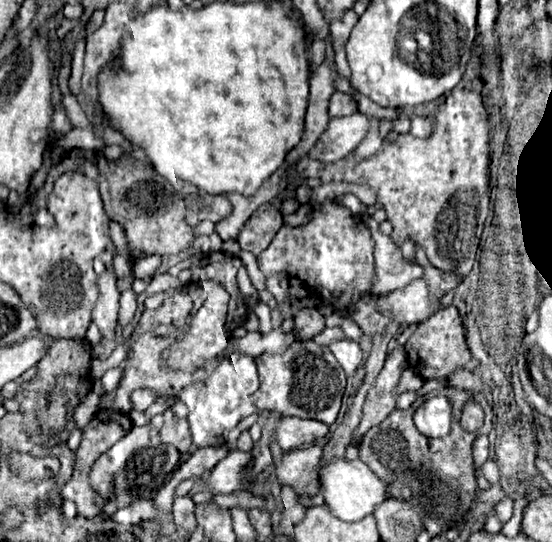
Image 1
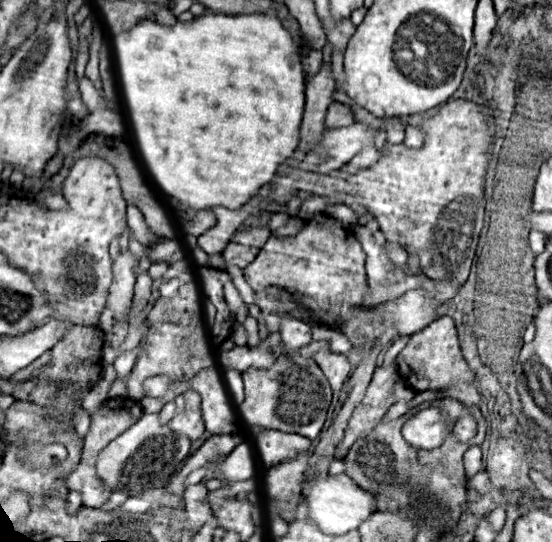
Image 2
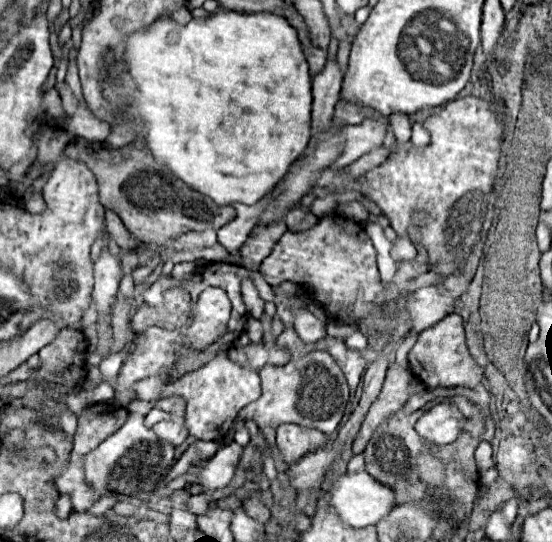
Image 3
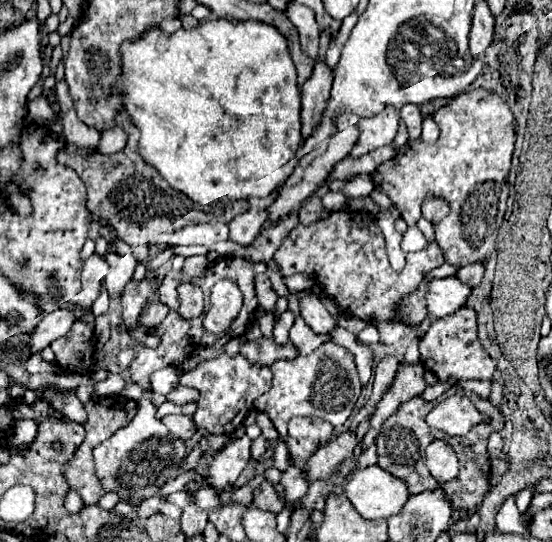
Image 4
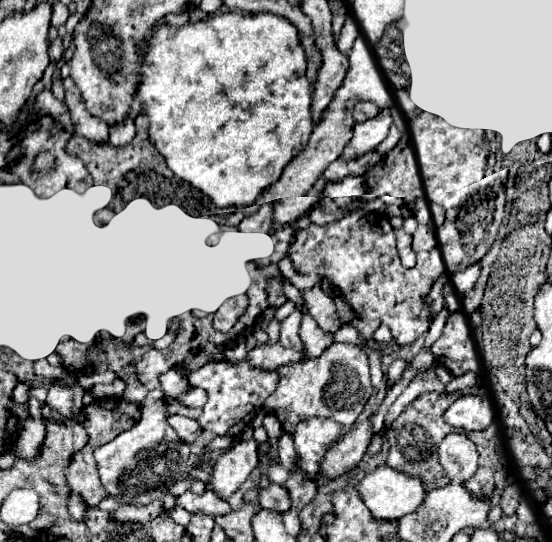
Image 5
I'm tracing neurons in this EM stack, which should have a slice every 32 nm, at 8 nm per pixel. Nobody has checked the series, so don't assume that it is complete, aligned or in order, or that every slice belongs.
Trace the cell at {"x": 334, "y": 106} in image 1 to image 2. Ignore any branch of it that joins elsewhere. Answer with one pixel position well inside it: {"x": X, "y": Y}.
{"x": 339, "y": 115}

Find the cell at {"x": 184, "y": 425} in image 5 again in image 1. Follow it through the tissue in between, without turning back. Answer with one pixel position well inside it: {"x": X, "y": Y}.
{"x": 176, "y": 431}

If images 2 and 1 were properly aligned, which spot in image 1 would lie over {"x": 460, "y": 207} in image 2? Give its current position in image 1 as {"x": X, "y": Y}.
{"x": 465, "y": 197}

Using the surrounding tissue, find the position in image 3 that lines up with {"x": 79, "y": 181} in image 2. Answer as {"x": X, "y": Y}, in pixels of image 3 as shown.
{"x": 60, "y": 187}

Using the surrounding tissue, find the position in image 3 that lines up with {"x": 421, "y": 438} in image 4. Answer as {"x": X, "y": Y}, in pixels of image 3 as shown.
{"x": 410, "y": 445}

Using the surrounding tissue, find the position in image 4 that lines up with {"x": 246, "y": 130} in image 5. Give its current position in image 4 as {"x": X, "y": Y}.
{"x": 238, "y": 138}

